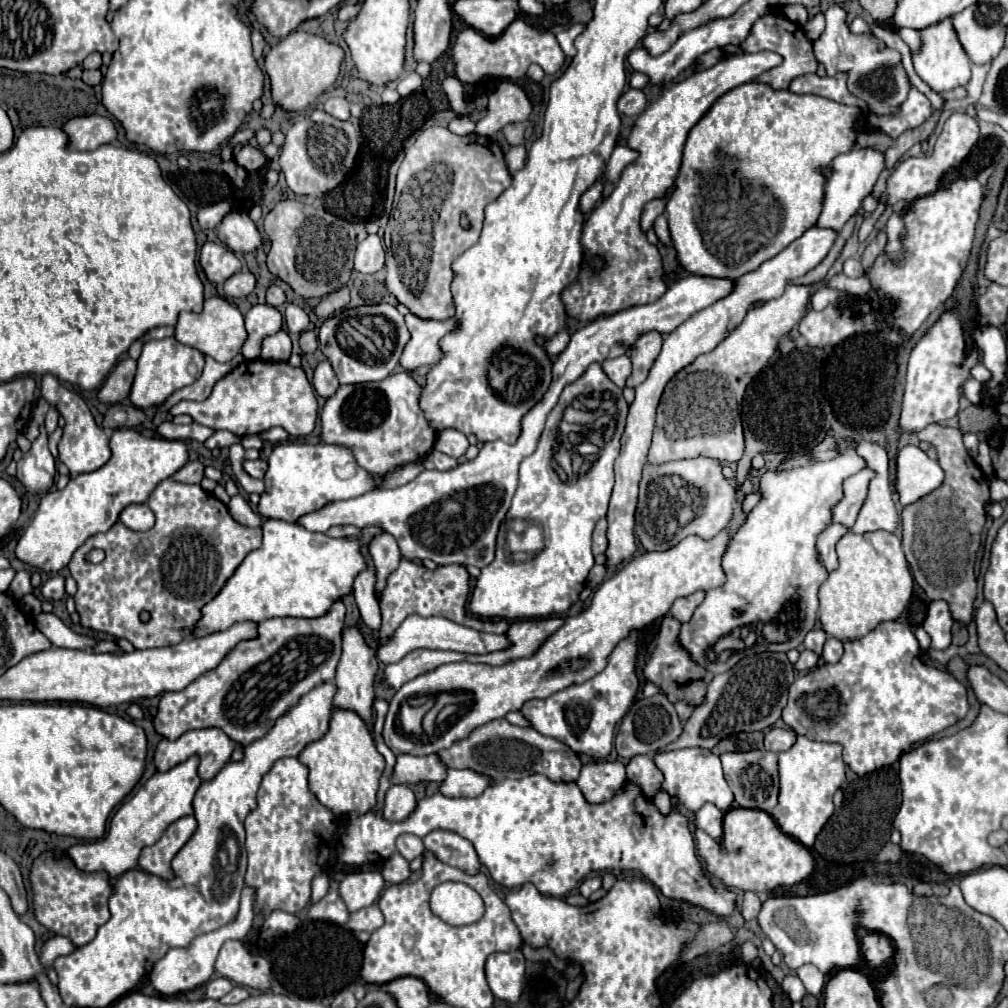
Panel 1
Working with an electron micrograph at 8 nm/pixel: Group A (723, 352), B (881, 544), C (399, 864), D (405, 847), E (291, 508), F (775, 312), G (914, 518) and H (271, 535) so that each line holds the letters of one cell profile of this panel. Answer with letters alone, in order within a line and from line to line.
A F
B
C
D
E
G
H

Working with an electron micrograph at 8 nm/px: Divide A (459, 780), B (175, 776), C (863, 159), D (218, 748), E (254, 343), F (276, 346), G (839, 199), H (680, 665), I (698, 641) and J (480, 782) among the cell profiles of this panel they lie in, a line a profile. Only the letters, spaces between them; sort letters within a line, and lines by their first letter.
A J
B
C G
D
E
F
H
I

